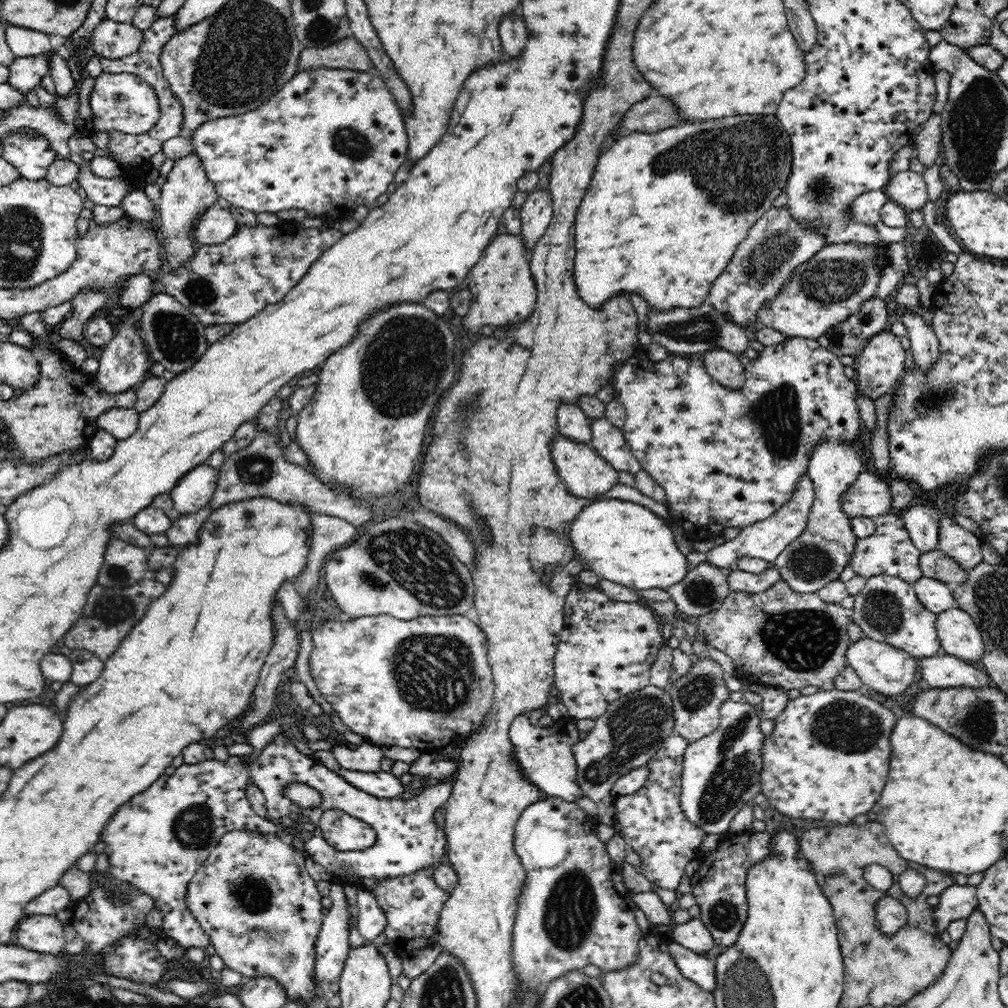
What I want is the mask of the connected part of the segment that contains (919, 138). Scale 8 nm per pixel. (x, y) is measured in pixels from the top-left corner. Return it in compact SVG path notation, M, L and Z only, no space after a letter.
M933 112L930 118L921 124L914 132L913 144L915 145L918 160L927 169L938 158L938 149L941 142L942 119L940 113Z

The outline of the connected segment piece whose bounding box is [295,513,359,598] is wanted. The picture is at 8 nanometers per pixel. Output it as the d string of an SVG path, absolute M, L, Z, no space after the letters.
M314 513L311 520L310 554L304 572L295 580L300 596L308 595L318 584L320 570L324 566L326 556L334 550L346 547L355 542L358 535L358 525L339 517Z

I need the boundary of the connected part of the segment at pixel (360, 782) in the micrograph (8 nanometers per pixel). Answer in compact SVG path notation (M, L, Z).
M339 768L336 773L341 778L358 788L361 792L366 792L374 797L396 799L404 793L407 788L400 783L397 776L392 773L378 772L358 772Z

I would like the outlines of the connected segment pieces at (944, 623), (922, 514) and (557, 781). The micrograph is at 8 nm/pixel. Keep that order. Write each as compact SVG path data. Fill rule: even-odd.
M954 606L936 614L935 627L941 642L941 653L968 662L978 662L984 654L982 633L974 619Z
M916 505L906 509L902 518L916 548L921 552L937 548L941 516L934 508Z
M516 716L509 729L513 745L513 760L518 763L520 773L534 784L545 796L556 796L568 802L582 797L582 790L576 781L576 760L572 756L572 746L581 742L577 720L562 718L548 728L539 728L532 717Z

